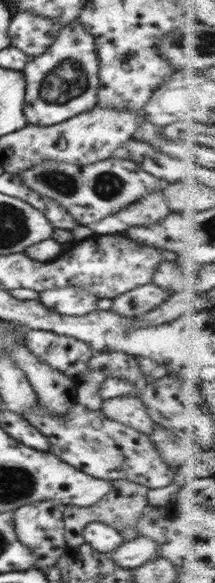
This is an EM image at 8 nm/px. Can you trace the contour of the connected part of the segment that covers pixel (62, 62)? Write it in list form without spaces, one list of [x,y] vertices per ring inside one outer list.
[[[79,20],[62,27],[58,38],[46,49],[46,52],[30,59],[22,70],[26,79],[24,115],[27,125],[52,126],[65,122],[81,112],[92,110],[98,105],[99,60],[94,46],[94,37],[90,36]]]

